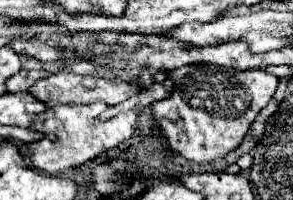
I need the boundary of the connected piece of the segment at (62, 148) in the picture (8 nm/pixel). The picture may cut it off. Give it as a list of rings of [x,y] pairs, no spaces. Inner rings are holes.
[[[125,100],[111,108],[105,102],[91,102],[91,104],[63,104],[63,106],[53,106],[53,108],[45,110],[45,114],[41,114],[41,122],[37,122],[37,126],[31,126],[31,128],[35,128],[39,132],[51,132],[57,136],[57,140],[55,142],[39,140],[35,144],[29,144],[29,148],[33,152],[33,156],[31,156],[33,166],[37,166],[39,170],[43,170],[47,174],[57,174],[67,168],[75,168],[89,160],[95,160],[105,150],[115,148],[123,140],[129,140],[135,132],[137,114],[139,114],[137,110],[131,110],[133,106],[135,106],[135,100]],[[119,112],[125,112],[125,114],[119,114]],[[99,114],[101,114],[101,120],[97,118]]]

